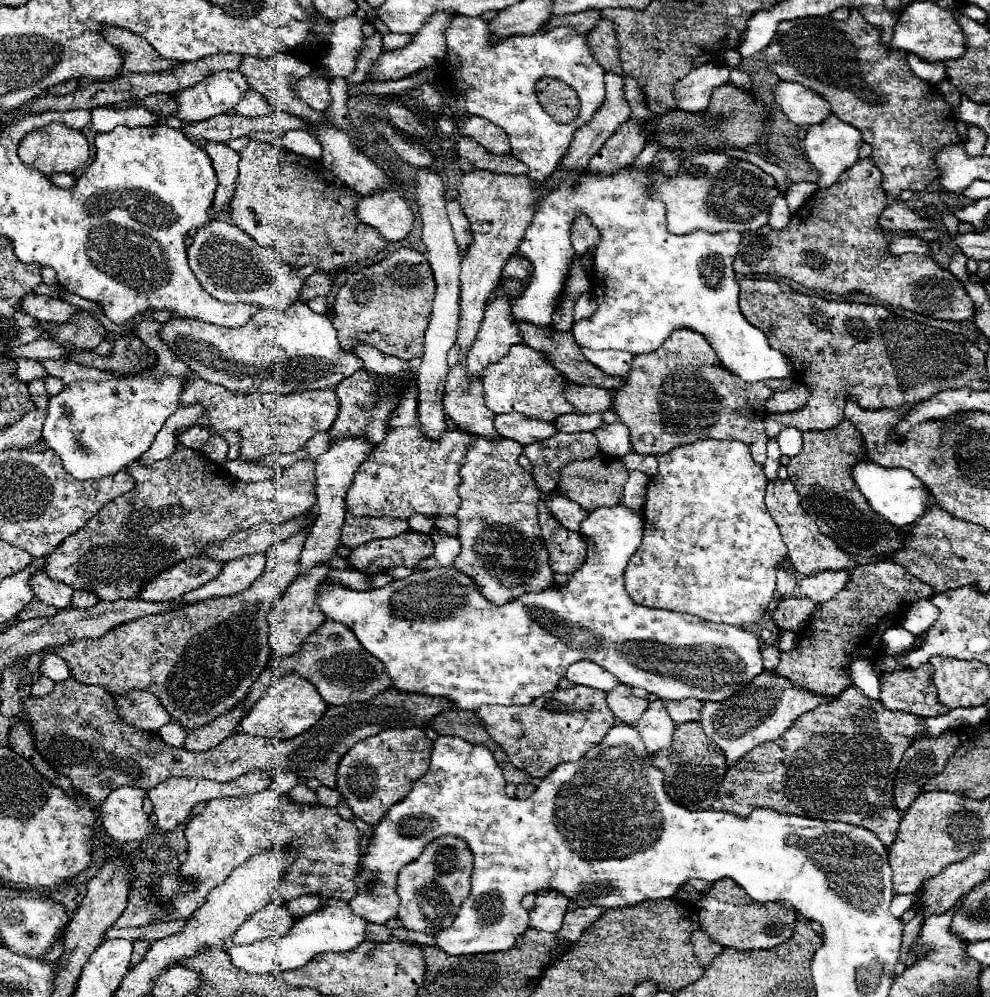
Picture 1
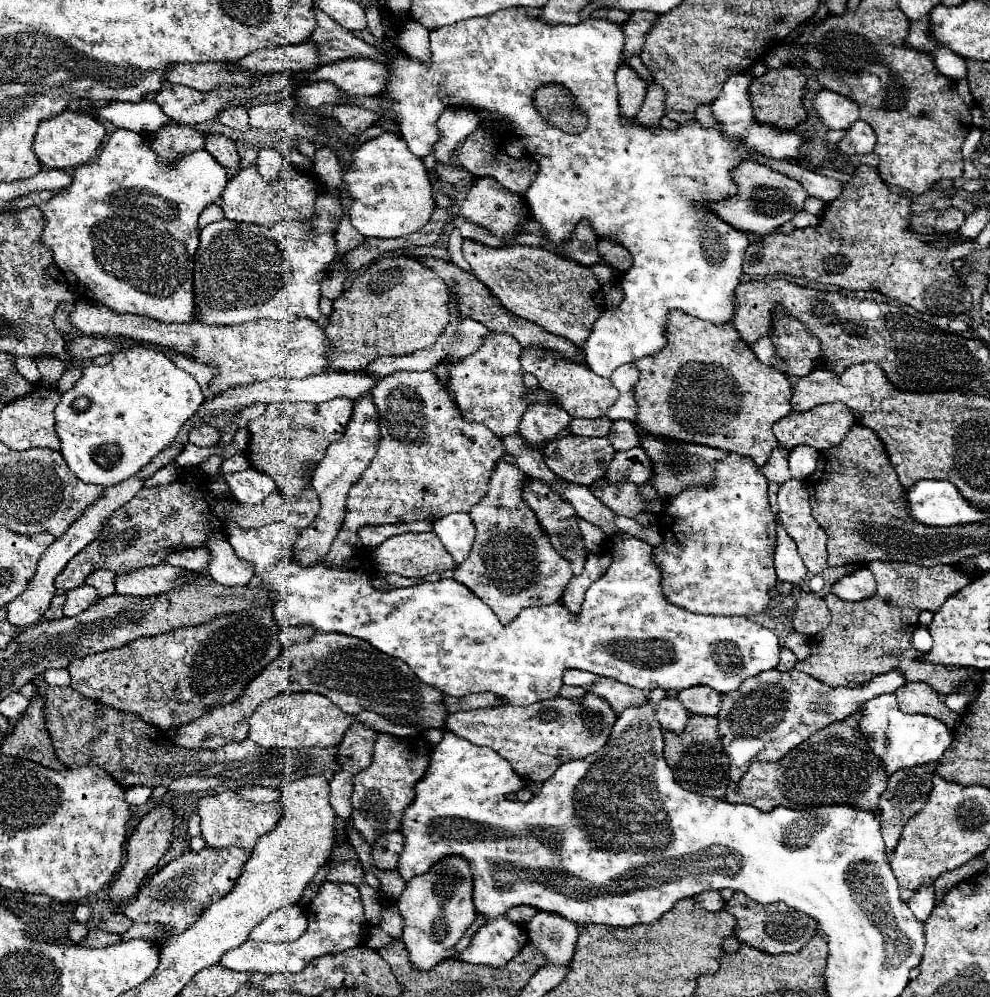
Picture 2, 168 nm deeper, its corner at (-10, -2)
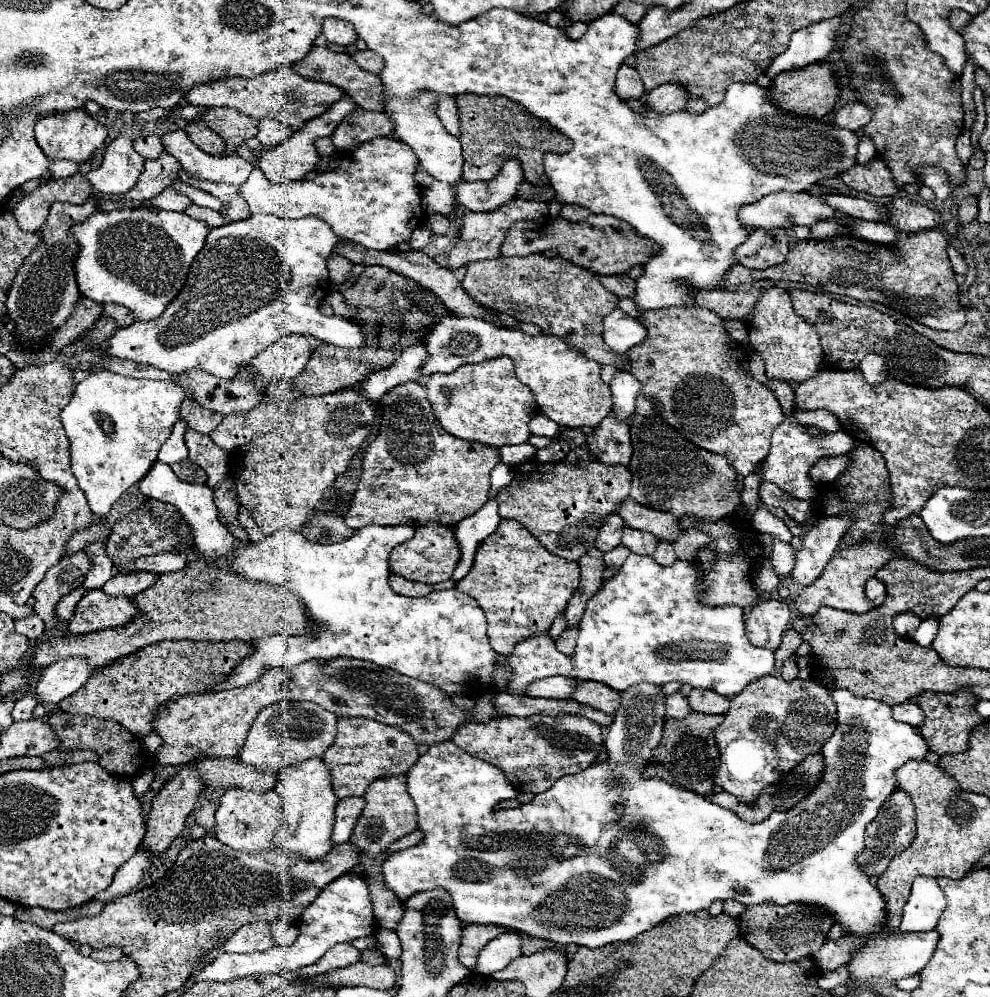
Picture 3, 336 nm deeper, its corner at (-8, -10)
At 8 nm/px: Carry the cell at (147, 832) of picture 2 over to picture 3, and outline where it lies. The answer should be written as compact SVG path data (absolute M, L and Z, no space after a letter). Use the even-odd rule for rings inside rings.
M192 761L188 767L180 769L180 773L174 779L164 783L164 787L158 791L158 795L152 801L152 809L150 809L148 819L146 819L146 835L144 835L142 845L140 845L140 849L150 853L152 857L160 857L170 847L170 843L182 833L186 817L196 807L196 801L204 789L204 783L198 775L198 771L194 769L194 763L196 761Z

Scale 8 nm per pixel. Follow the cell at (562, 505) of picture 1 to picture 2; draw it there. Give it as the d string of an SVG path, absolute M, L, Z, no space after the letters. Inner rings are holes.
M580 519L580 531L582 531L582 537L584 537L584 545L586 545L586 551L588 553L598 553L602 551L602 543L604 543L604 533L600 527L594 527L592 523Z

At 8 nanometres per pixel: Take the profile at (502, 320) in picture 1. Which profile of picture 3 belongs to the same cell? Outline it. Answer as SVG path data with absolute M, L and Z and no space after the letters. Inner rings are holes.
M502 355L500 359L488 359L488 363L476 363L460 367L452 373L436 373L424 381L432 411L440 425L454 437L466 441L480 441L492 447L520 445L530 437L528 421L538 411L532 391L516 379L512 359Z

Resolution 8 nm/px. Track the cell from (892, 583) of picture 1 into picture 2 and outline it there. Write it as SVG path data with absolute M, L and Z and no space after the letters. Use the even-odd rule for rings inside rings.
M870 561L866 567L874 571L878 591L870 599L856 602L842 601L828 593L826 604L832 621L822 633L810 637L812 653L806 661L798 661L796 669L822 679L830 687L858 687L876 675L898 669L906 681L928 683L940 695L958 693L962 685L972 679L974 671L964 667L934 665L926 661L926 653L914 649L912 633L918 627L918 615L922 611L938 611L944 601L966 587L972 577L952 565L920 567L914 563L898 561Z

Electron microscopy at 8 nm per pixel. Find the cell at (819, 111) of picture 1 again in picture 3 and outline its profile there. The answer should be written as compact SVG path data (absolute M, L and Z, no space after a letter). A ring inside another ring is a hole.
M848 103L848 105L838 109L836 125L842 127L842 129L848 129L848 131L858 131L870 119L872 119L872 111L866 105L862 105L862 103Z

